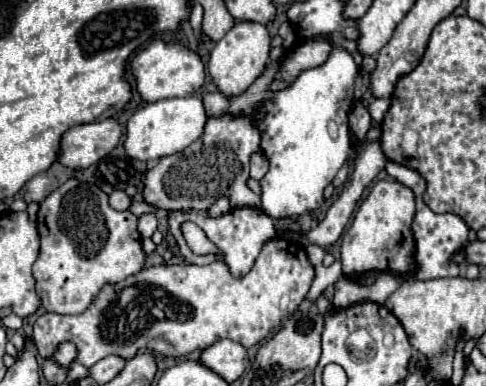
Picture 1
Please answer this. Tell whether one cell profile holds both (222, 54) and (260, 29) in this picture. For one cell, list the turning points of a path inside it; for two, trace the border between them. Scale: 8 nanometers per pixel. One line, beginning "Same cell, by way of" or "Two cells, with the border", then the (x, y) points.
Same cell, by way of (244, 43)

